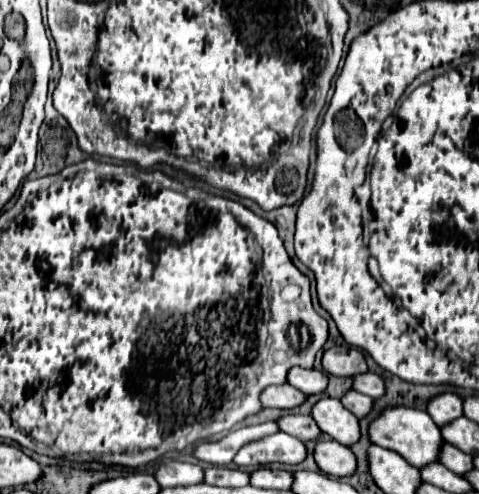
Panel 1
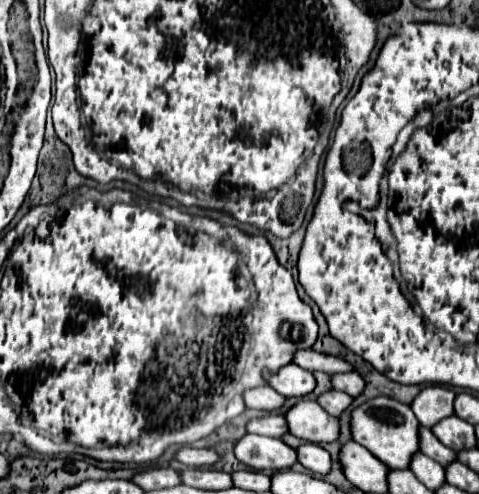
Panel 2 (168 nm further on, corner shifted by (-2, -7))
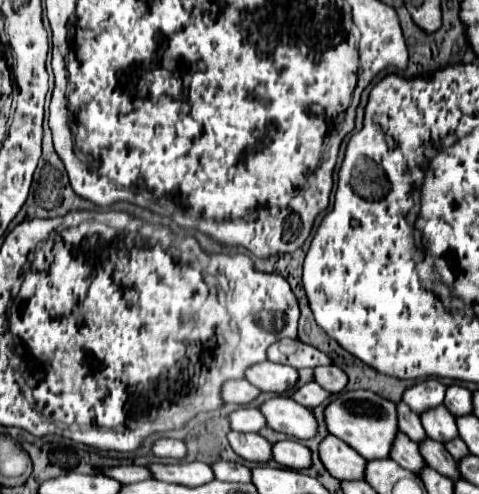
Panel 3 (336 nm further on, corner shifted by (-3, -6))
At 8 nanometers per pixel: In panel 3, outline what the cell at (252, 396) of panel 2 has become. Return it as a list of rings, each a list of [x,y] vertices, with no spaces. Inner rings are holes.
[[[245,379],[239,381],[227,381],[223,385],[223,399],[225,403],[235,403],[235,405],[247,405],[253,399],[257,399],[261,393],[255,385],[247,383]]]

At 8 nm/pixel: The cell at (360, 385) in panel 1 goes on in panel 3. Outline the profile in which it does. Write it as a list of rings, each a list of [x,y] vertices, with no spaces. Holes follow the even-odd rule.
[[[329,365],[329,367],[317,367],[315,369],[315,381],[331,391],[331,393],[341,393],[347,387],[347,375],[343,369],[339,369],[337,365]]]

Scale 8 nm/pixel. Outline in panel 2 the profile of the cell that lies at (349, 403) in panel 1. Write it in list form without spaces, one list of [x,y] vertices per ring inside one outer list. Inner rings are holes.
[[[326,390],[322,392],[316,402],[332,416],[340,416],[342,410],[346,410],[352,404],[352,398],[346,396],[346,392],[338,392],[338,390]]]

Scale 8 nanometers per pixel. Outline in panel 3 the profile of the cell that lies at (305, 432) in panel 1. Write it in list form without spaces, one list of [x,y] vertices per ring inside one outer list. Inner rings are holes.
[[[241,407],[233,411],[229,415],[229,421],[231,421],[231,429],[239,433],[259,433],[267,425],[267,421],[263,419],[263,413],[251,407]]]

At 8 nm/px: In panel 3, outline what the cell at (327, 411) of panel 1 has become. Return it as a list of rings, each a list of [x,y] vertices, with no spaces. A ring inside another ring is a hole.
[[[273,397],[261,405],[267,425],[295,439],[311,439],[317,435],[317,419],[311,409],[301,407],[291,397]]]

